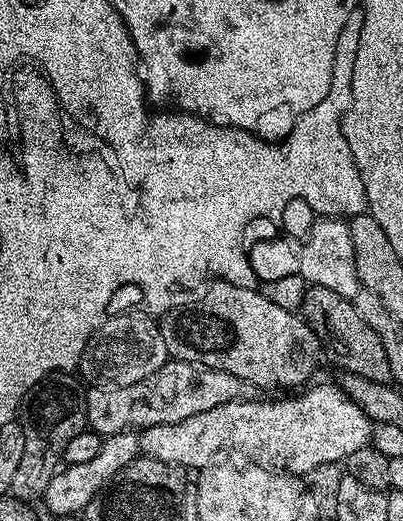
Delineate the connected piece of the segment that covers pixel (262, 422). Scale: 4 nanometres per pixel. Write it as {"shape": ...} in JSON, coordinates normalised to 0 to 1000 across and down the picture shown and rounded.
{"shape":[[[799,733],[799,735],[792,737],[792,741],[779,741],[779,743],[777,741],[779,739],[772,739],[767,745],[759,745],[759,747],[772,745],[772,749],[752,747],[747,752],[739,752],[739,754],[752,752],[752,756],[739,756],[739,758],[732,760],[732,764],[700,764],[700,766],[692,768],[692,772],[640,772],[643,766],[638,762],[596,764],[596,766],[588,766],[583,770],[568,772],[566,775],[546,775],[546,783],[516,783],[516,791],[486,791],[486,798],[467,798],[467,806],[447,806],[444,810],[429,810],[427,814],[397,814],[395,818],[360,820],[360,823],[355,823],[350,827],[350,833],[342,839],[342,862],[365,879],[385,879],[387,883],[397,883],[407,891],[417,891],[419,894],[429,894],[434,898],[454,898],[452,894],[464,894],[467,900],[481,902],[479,906],[509,904],[514,900],[514,896],[519,896],[519,894],[511,894],[511,893],[516,893],[519,887],[526,885],[529,879],[536,877],[538,871],[548,868],[548,864],[603,864],[603,868],[610,869],[613,875],[620,877],[625,885],[630,885],[630,887],[623,887],[623,889],[638,891],[643,896],[667,898],[672,904],[680,904],[680,906],[707,906],[712,910],[725,910],[725,912],[732,912],[732,914],[752,914],[749,910],[754,910],[754,914],[769,914],[777,908],[777,904],[784,898],[794,898],[797,893],[846,889],[864,875],[873,875],[873,868],[886,868],[886,864],[891,864],[891,860],[903,860],[906,856],[916,856],[916,854],[921,854],[921,848],[923,848],[923,812],[921,812],[918,800],[913,800],[911,795],[898,785],[893,785],[891,779],[886,779],[878,774],[878,770],[871,768],[871,764],[864,762],[864,758],[859,758],[849,750],[846,739],[829,735],[829,741],[826,741],[826,737],[819,735],[819,733]]]}

